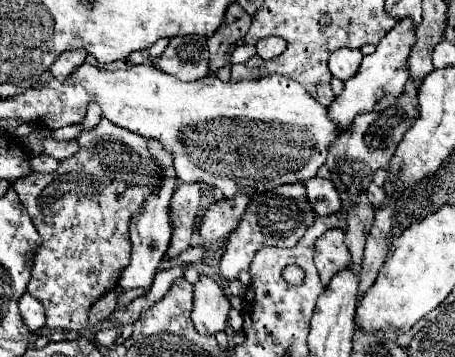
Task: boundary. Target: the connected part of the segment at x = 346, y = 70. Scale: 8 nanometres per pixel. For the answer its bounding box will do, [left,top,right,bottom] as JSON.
[329,48,363,82]

